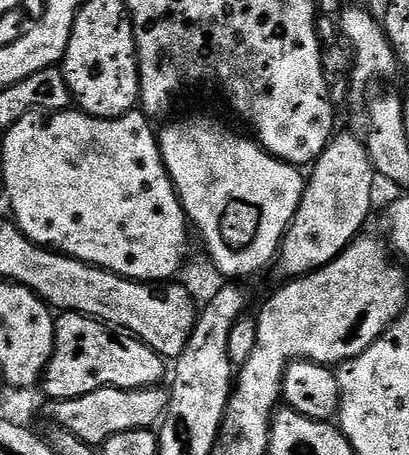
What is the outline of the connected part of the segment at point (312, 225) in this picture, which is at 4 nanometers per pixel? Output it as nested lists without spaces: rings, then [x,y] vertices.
[[[340,134],[331,137],[318,161],[313,163],[309,171],[311,174],[305,179],[296,216],[286,229],[276,259],[276,266],[282,269],[283,279],[301,278],[303,274],[327,266],[363,233],[362,225],[370,214],[370,201],[374,198],[374,165],[361,137]]]

